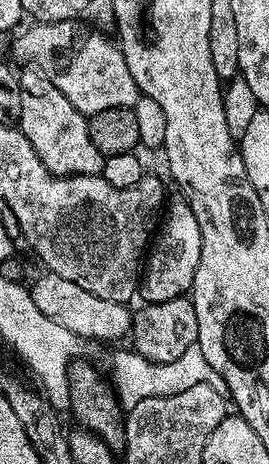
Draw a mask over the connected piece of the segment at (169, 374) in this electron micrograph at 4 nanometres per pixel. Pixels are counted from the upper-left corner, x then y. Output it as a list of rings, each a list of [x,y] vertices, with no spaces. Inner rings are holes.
[[[198,343],[189,346],[189,350],[185,350],[185,354],[181,354],[181,358],[173,358],[173,362],[161,362],[160,364],[146,360],[140,352],[134,350],[119,352],[111,360],[109,383],[114,388],[120,405],[127,410],[137,406],[137,402],[145,402],[145,398],[181,394],[181,390],[189,390],[189,386],[208,384],[213,386],[213,390],[227,392],[221,374],[217,374],[217,370],[213,370],[213,366],[209,366],[209,362],[205,362],[205,354],[201,354]]]

